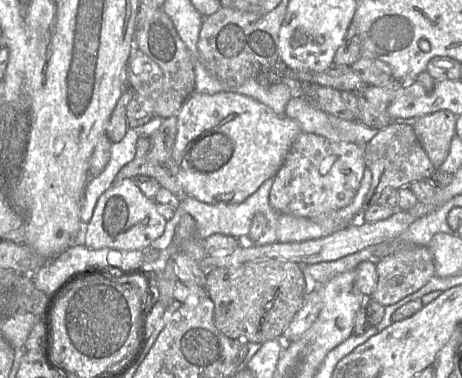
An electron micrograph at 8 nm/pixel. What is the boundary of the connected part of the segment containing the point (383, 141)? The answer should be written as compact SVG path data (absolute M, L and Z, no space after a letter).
M392 122L387 127L380 129L370 142L365 145L365 154L367 167L370 168L372 172L372 183L364 199L363 210L359 218L365 210L377 203L381 193L386 187L399 189L401 187L409 186L414 181L430 178L436 170L419 142L413 126L409 124Z

